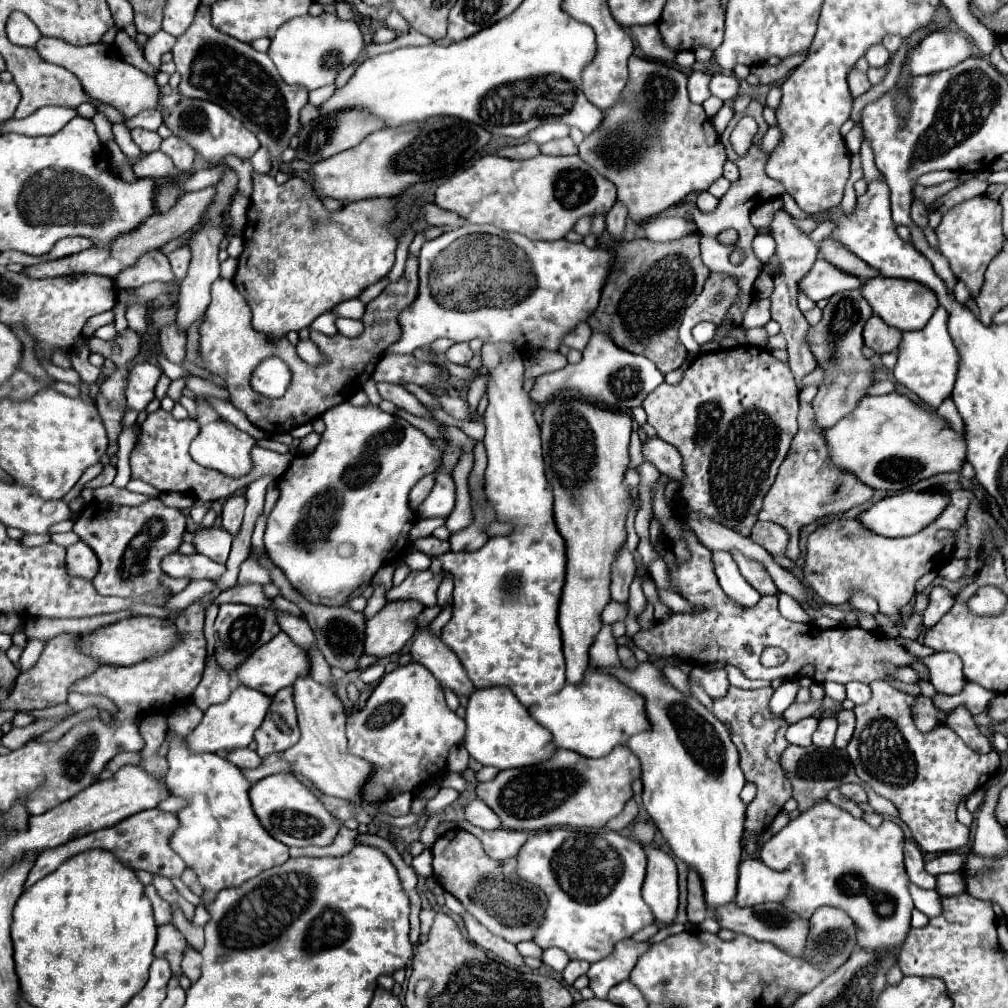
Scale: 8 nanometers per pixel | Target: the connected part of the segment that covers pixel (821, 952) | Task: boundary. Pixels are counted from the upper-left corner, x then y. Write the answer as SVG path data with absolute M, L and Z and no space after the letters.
M817 908L809 920L805 960L823 970L835 972L855 948L855 924L839 908Z

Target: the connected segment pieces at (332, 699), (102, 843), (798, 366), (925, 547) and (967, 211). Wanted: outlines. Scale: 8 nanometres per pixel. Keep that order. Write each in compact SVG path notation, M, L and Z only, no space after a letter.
M299 678L293 684L293 692L295 692L295 708L297 708L297 718L299 718L299 728L301 728L299 742L285 752L269 754L267 758L263 758L263 762L257 768L241 770L243 776L251 784L255 784L271 774L297 772L305 776L315 788L319 788L327 796L359 802L361 788L367 782L367 776L371 772L371 764L349 754L347 750L347 736L345 736L347 716L345 716L341 700L335 696L335 692L331 692L331 688L317 684L311 678Z
M155 808L155 810L143 810L143 812L137 812L137 814L129 816L127 820L121 820L115 826L109 826L109 828L103 828L103 830L85 834L85 836L75 838L75 840L71 840L67 844L61 844L61 846L57 846L53 850L41 852L37 856L37 860L35 860L35 866L33 866L27 882L25 882L25 890L31 888L31 884L35 884L41 878L45 878L47 874L55 872L65 860L77 856L79 852L87 852L87 850L95 850L95 848L101 848L101 850L107 850L107 852L115 854L115 858L123 866L127 866L131 870L147 870L151 874L163 874L167 878L181 876L181 872L185 870L187 864L169 846L169 840L173 836L173 832L177 830L177 826L179 826L179 820L177 820L175 814L163 812L159 808Z
M779 210L775 214L775 220L771 222L771 236L775 238L777 242L777 252L775 256L771 258L771 266L777 266L779 274L775 276L775 290L771 294L771 318L775 322L779 322L781 326L781 334L783 338L787 340L787 354L789 354L789 368L793 372L793 378L795 378L795 384L797 384L797 390L801 392L803 390L803 378L813 372L817 368L815 364L815 358L811 356L811 350L807 348L807 342L805 342L805 334L807 334L807 320L803 316L803 312L799 310L797 306L797 292L799 292L799 280L811 270L811 264L815 264L817 260L817 252L819 252L819 246L813 244L809 240L807 234L803 234L799 228L795 228L795 224L791 222L793 218L785 212L785 210Z
M971 490L951 492L951 504L945 508L943 516L929 524L921 532L907 538L881 538L879 534L867 530L859 520L831 520L819 526L807 538L807 556L803 564L805 586L811 588L825 604L843 604L853 592L865 592L879 602L879 612L891 616L897 614L915 594L915 582L931 572L939 570L953 558L955 538L945 542L935 540L935 532L945 528L957 532L965 520L967 508L973 500Z
M985 194L975 196L971 200L965 200L963 204L949 210L939 228L937 228L937 240L939 250L943 256L947 256L953 274L957 280L965 282L971 290L971 296L977 298L981 286L983 286L983 274L989 266L989 262L1001 252L1003 248L1003 228L1001 228L1001 204L987 198Z

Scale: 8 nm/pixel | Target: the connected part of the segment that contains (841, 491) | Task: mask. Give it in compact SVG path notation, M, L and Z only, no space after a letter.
M799 400L799 432L795 434L789 454L779 466L777 480L767 492L763 500L763 508L759 512L759 520L781 524L789 532L789 544L785 550L785 556L791 560L799 558L799 528L801 526L811 524L817 518L823 518L829 514L847 512L849 508L867 502L875 492L871 486L863 484L857 476L851 476L851 472L825 464L825 458L831 458L831 456L827 454L829 446L823 434L825 430L817 426L811 402Z

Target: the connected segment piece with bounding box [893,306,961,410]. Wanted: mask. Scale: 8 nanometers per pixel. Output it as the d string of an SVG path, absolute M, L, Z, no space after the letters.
M939 306L923 330L903 332L903 340L897 350L897 364L893 372L899 384L913 390L927 406L935 410L947 398L947 394L951 394L957 378L959 362L961 362L959 352L947 332L947 312Z

